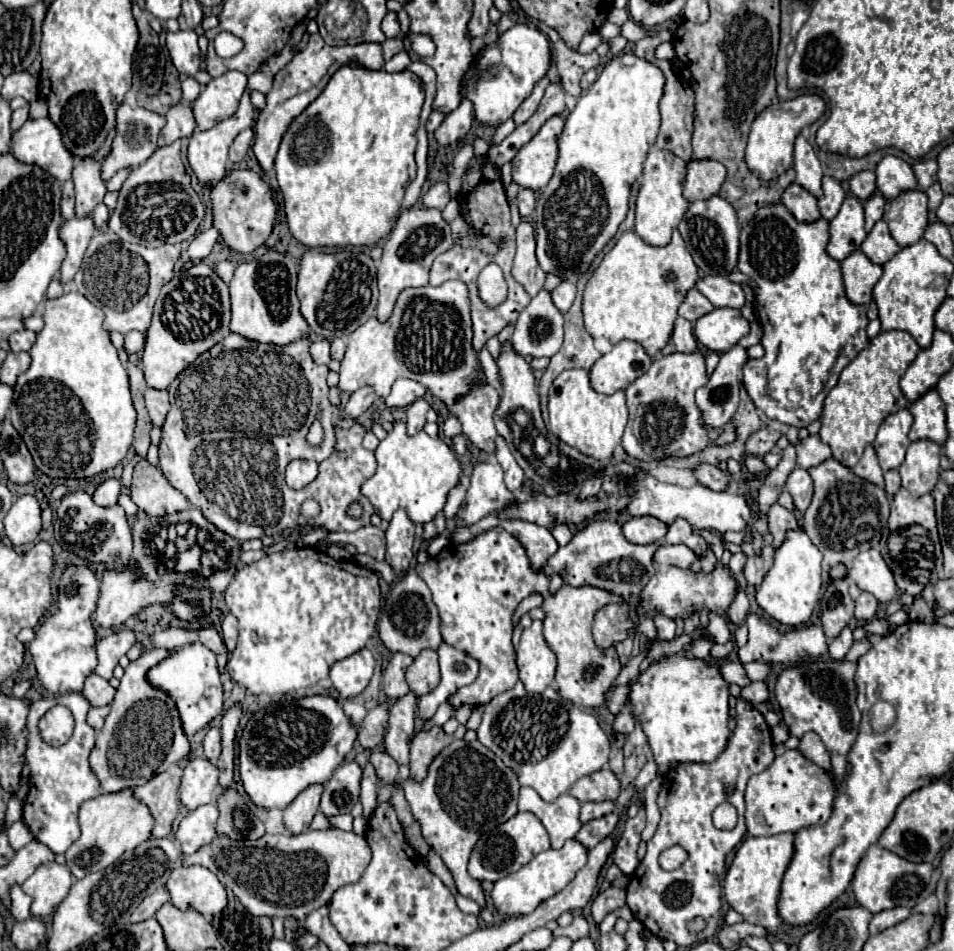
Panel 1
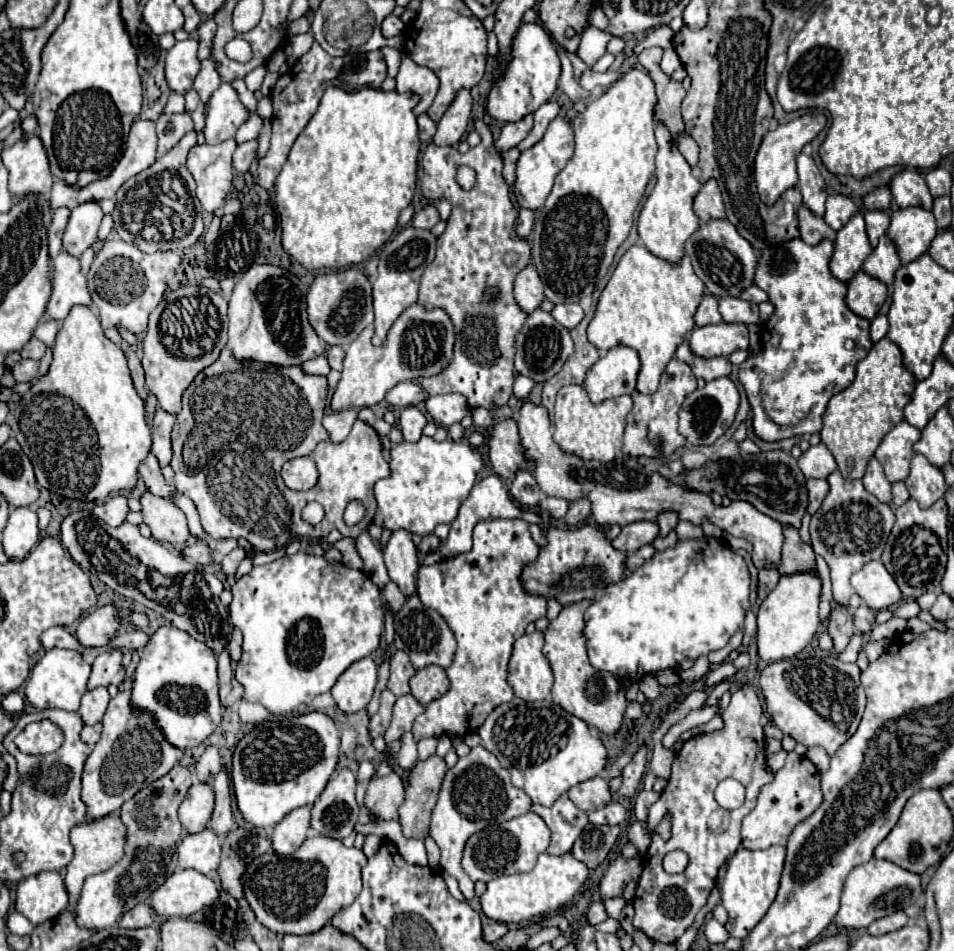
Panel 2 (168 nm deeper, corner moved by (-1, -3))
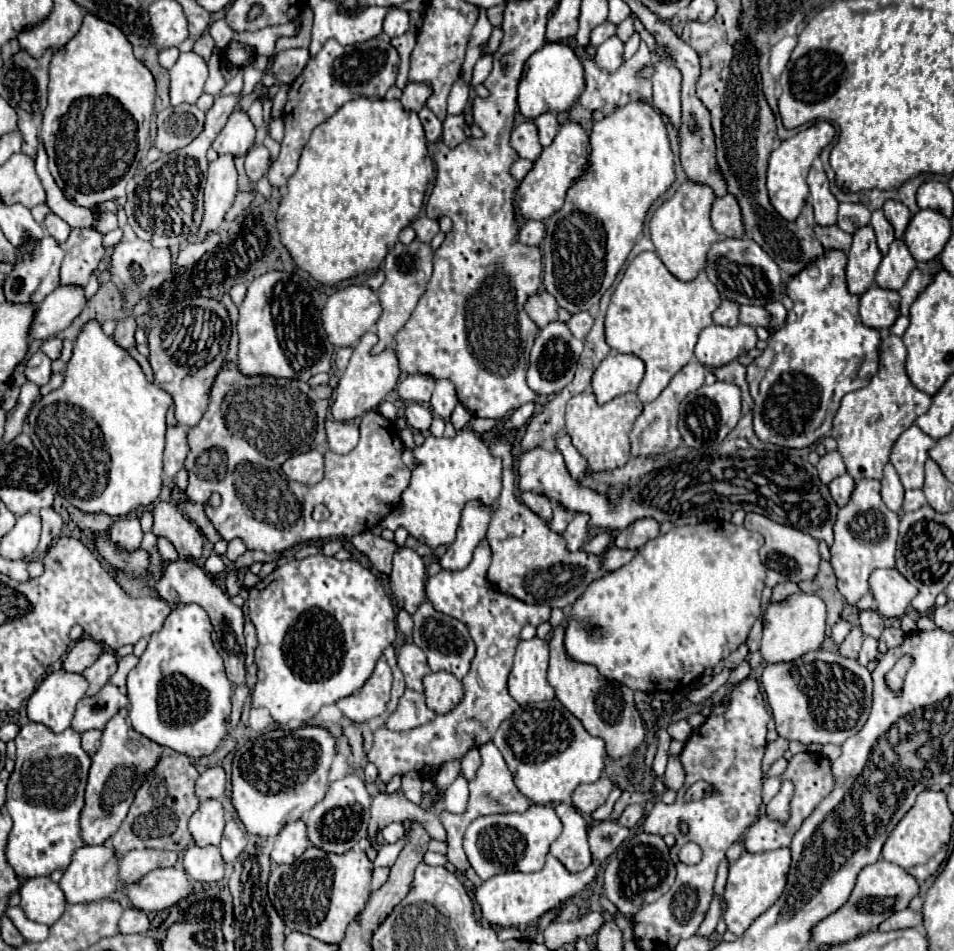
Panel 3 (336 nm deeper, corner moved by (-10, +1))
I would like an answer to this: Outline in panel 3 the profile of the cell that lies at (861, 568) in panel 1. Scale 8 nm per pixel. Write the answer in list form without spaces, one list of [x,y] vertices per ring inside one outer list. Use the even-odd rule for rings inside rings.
[[[877,569],[869,577],[877,611],[885,619],[903,619],[911,599],[919,593],[897,569]]]

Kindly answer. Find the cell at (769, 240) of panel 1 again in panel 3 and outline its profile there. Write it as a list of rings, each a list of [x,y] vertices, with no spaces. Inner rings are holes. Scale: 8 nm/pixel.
[[[827,251],[787,283],[787,295],[795,303],[789,311],[787,325],[769,335],[767,349],[753,361],[753,365],[747,367],[747,373],[751,373],[749,381],[757,383],[759,379],[759,387],[753,391],[753,427],[761,441],[789,449],[805,449],[813,445],[829,433],[831,419],[839,409],[843,395],[867,385],[875,375],[875,369],[879,369],[877,349],[881,337],[877,329],[861,323],[859,297],[851,295],[847,289],[845,265],[847,255],[843,251]]]

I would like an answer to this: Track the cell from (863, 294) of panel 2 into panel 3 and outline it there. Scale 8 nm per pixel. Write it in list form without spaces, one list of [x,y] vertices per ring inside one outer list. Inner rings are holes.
[[[871,287],[859,299],[861,299],[859,315],[861,315],[863,325],[867,325],[871,329],[879,329],[879,331],[891,329],[891,325],[899,317],[901,297],[897,291]]]

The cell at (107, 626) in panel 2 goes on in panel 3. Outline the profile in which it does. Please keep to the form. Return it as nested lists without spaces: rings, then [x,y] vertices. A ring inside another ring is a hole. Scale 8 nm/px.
[[[83,637],[71,647],[69,657],[63,659],[63,669],[67,669],[69,673],[83,673],[89,665],[97,661],[99,655],[101,655],[101,645],[89,637]]]

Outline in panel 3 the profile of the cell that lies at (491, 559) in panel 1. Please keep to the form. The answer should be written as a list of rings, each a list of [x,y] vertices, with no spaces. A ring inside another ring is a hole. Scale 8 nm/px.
[[[481,541],[471,563],[463,571],[439,571],[427,581],[427,599],[435,609],[463,621],[469,627],[477,645],[477,655],[471,663],[471,671],[463,677],[465,697],[453,711],[437,715],[427,725],[401,733],[389,731],[385,725],[375,727],[373,747],[367,751],[367,759],[379,769],[379,781],[385,785],[393,779],[393,775],[405,775],[407,771],[417,771],[423,779],[431,779],[443,763],[461,761],[469,749],[491,741],[501,721],[511,717],[511,713],[519,707],[507,691],[507,675],[511,671],[519,633],[529,623],[535,625],[547,621],[551,609],[543,605],[527,605],[511,595],[495,591],[485,577],[489,563],[491,547],[487,541]]]

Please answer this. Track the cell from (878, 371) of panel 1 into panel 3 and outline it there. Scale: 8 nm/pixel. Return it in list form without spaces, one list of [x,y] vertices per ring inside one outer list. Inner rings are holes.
[[[885,333],[879,347],[879,371],[865,385],[841,399],[841,407],[833,419],[831,437],[837,441],[837,451],[845,461],[847,473],[853,479],[883,479],[883,467],[889,463],[889,453],[903,429],[909,429],[915,419],[931,407],[931,397],[915,389],[905,373],[907,349],[901,337]]]

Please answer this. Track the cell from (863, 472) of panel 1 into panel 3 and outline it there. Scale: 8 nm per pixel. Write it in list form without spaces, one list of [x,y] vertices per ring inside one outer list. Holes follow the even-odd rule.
[[[891,463],[885,465],[885,477],[881,481],[881,497],[883,497],[883,503],[895,511],[895,513],[901,513],[901,505],[903,505],[903,485],[899,481],[899,475],[895,471],[895,467]]]

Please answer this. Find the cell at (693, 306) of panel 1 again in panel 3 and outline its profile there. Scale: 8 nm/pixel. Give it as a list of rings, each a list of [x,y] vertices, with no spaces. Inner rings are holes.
[[[723,301],[721,307],[713,313],[713,321],[715,321],[715,325],[735,327],[735,325],[739,325],[737,315],[739,315],[739,307],[737,307],[737,303],[733,303],[733,301]]]

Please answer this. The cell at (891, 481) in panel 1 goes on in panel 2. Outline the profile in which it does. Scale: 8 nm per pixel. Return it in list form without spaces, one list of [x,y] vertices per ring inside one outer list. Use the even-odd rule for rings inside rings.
[[[902,481],[894,483],[894,485],[892,485],[892,495],[894,495],[892,503],[894,503],[896,507],[900,507],[900,505],[902,505],[902,503],[908,499],[908,491],[906,491],[906,485],[904,485]]]

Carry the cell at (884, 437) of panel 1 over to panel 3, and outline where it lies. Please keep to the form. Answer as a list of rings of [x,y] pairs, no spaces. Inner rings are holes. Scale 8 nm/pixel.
[[[911,425],[893,445],[891,465],[897,469],[905,489],[923,487],[923,465],[929,459],[929,449],[935,441],[917,425]]]

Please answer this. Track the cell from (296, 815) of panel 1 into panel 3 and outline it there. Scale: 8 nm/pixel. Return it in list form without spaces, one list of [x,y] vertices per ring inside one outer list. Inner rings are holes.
[[[293,821],[285,825],[283,831],[275,839],[275,847],[271,851],[271,861],[277,865],[291,865],[295,863],[303,851],[307,849],[307,829],[303,821]]]

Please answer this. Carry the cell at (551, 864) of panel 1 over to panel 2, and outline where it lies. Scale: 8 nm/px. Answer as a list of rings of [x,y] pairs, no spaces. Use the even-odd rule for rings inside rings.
[[[542,853],[538,857],[538,863],[532,871],[528,873],[516,873],[516,875],[502,875],[494,881],[488,883],[486,893],[480,897],[482,903],[482,911],[488,919],[506,923],[506,925],[518,925],[518,923],[526,923],[534,917],[546,915],[566,903],[570,903],[574,899],[574,895],[580,891],[582,883],[588,877],[588,867],[582,865],[582,861],[578,861],[572,853],[564,853],[564,855],[548,855]]]

